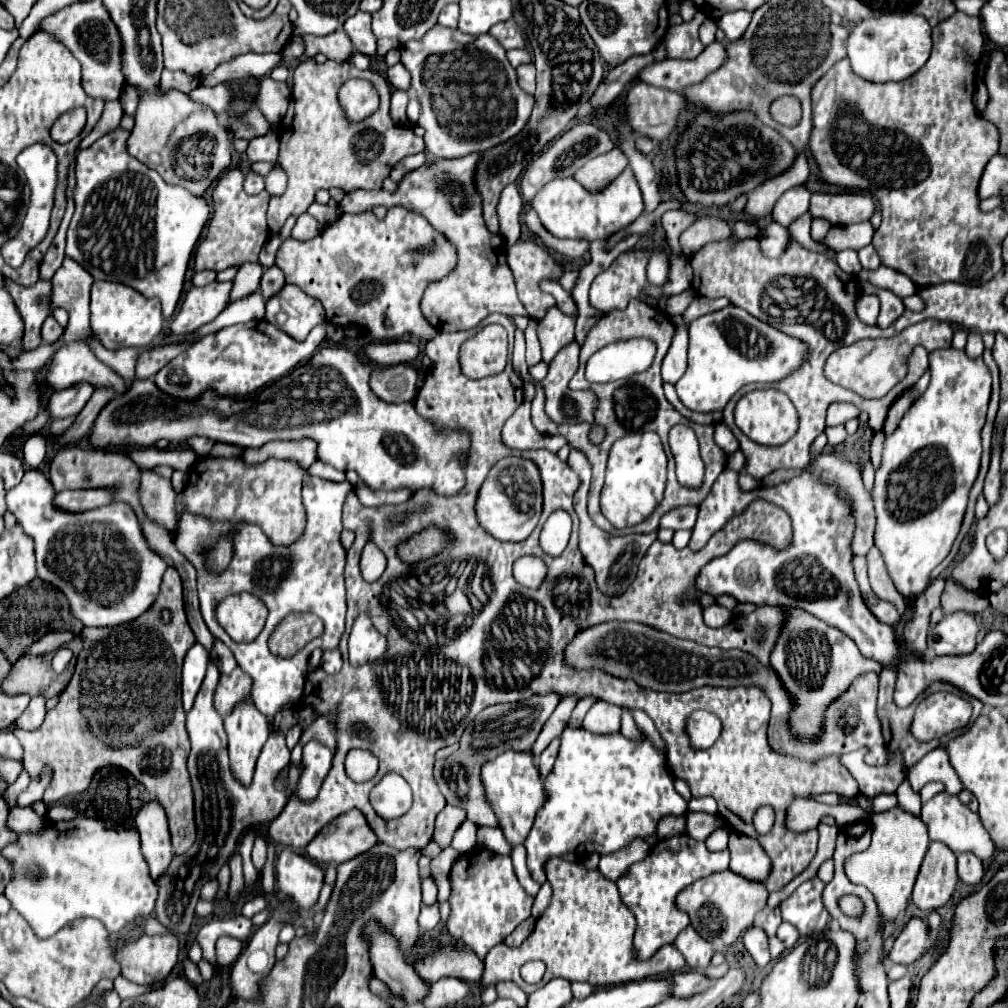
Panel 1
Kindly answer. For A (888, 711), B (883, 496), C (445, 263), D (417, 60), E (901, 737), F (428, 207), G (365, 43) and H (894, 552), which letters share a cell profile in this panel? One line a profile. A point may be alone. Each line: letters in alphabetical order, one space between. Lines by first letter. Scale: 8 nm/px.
A E
B H
C
D
F
G

